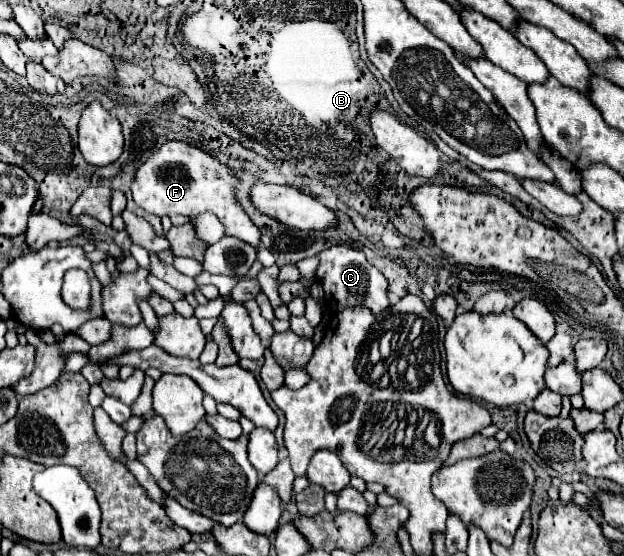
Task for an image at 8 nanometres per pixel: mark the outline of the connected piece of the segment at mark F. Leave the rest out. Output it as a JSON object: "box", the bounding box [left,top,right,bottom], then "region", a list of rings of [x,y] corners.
{"box":[130,139,260,249],"region":[[[170,139],[134,171],[130,185],[132,199],[138,207],[154,215],[186,215],[196,217],[196,211],[214,213],[224,225],[226,235],[234,235],[258,249],[260,229],[250,221],[244,209],[236,201],[238,177],[218,157],[202,151],[200,147]]]}

